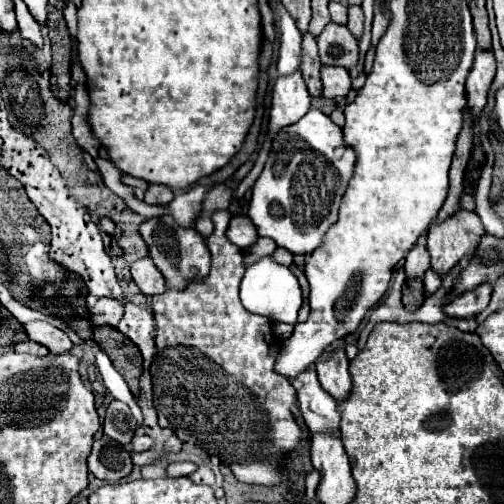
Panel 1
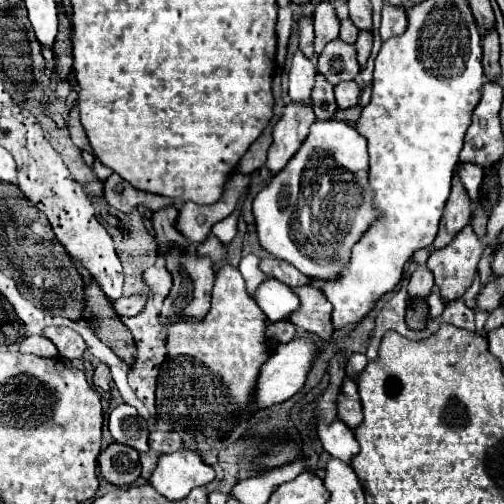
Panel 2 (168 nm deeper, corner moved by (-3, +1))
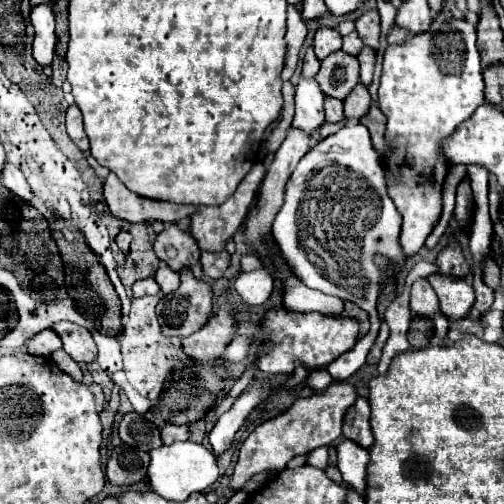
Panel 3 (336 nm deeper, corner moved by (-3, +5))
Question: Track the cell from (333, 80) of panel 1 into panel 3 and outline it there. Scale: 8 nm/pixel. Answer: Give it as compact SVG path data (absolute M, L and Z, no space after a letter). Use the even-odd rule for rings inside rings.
M356 84L356 88L344 100L344 114L350 120L360 120L370 108L370 94L364 84Z

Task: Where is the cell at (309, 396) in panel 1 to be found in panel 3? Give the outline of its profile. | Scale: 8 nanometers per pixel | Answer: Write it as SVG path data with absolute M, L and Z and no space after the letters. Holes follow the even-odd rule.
M342 438L342 442L336 446L336 452L338 452L338 470L342 472L344 482L364 496L366 464L368 464L366 448L358 446L356 442L352 442L348 438Z

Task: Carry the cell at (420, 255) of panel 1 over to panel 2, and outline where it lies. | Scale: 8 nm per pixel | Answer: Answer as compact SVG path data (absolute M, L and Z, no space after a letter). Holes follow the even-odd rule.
M418 266L418 270L410 276L408 296L410 298L426 298L434 288L434 276L426 266Z

